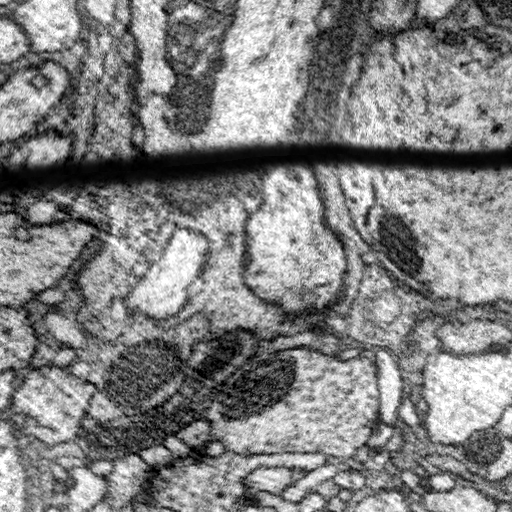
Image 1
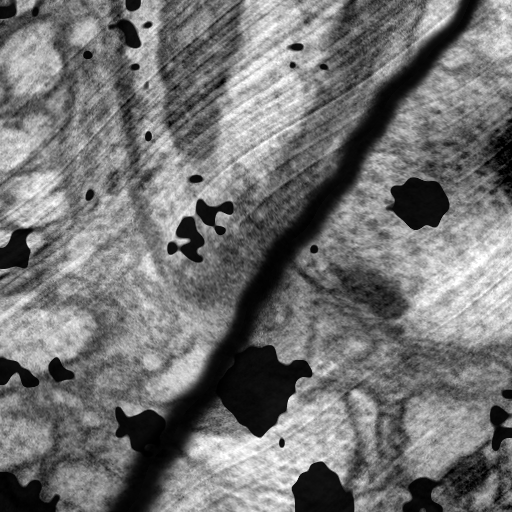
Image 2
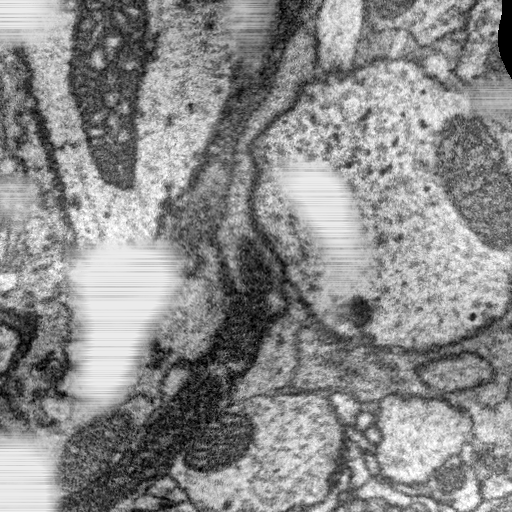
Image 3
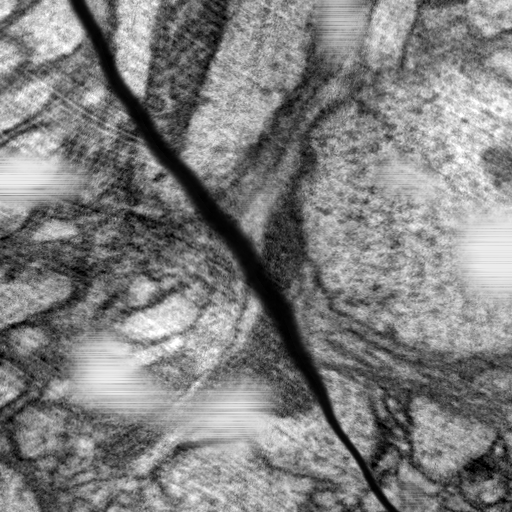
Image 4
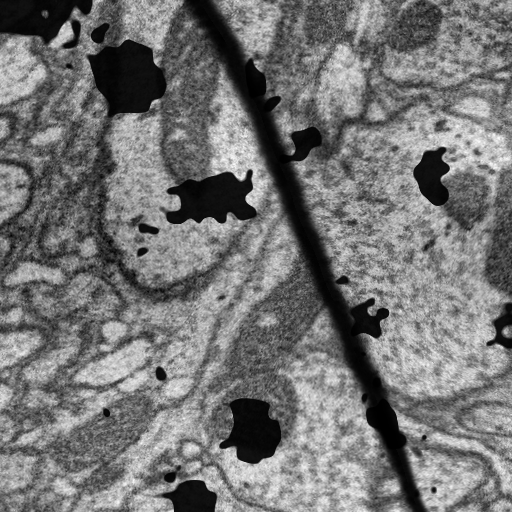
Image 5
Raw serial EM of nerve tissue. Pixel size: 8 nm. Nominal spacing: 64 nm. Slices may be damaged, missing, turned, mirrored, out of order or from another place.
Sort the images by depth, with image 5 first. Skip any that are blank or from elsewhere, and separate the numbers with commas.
5, 4, 3, 2, 1

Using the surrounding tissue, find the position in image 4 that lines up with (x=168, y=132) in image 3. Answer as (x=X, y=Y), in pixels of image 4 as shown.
(x=230, y=104)

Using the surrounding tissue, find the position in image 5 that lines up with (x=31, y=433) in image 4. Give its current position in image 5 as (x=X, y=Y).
(x=5, y=472)

